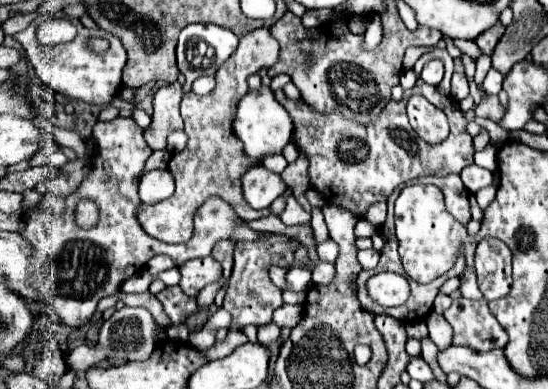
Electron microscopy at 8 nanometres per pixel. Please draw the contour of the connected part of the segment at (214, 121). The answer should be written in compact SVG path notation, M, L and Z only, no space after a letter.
M269 27L253 29L251 33L245 33L239 39L237 51L225 61L225 65L217 71L217 85L209 95L197 97L193 93L185 93L181 99L181 117L185 121L185 133L187 133L187 147L183 153L175 153L169 161L169 171L175 179L175 193L173 197L153 203L153 205L141 205L137 211L137 219L143 227L143 231L159 241L165 243L185 243L191 239L193 233L193 215L195 209L209 197L209 195L221 195L243 221L253 221L265 215L271 215L269 209L255 211L249 205L245 205L239 177L253 165L251 159L243 155L243 145L233 135L231 123L235 119L237 103L247 95L247 77L257 73L259 69L269 69L279 61L279 43L271 39Z

